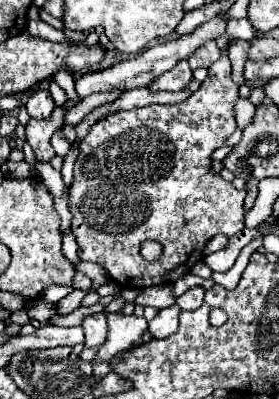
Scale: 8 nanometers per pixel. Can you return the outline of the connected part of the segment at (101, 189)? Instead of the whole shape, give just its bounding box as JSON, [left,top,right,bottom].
[70,47,244,287]

